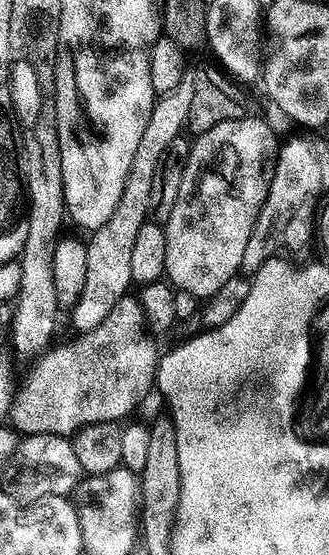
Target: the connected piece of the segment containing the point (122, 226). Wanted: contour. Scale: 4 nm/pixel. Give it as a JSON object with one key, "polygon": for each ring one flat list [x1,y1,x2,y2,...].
{"polygon":[[184,79,177,83,177,87,173,87,173,91,162,94,155,102,149,115,149,123,145,123,145,131,141,131,141,147,137,147,137,155,133,157,133,167,125,181,121,203,117,205,113,219,105,227,94,230,90,234,91,241,86,242,85,283,80,297,69,309,71,325,76,329,76,334,89,333,105,323,105,315,109,315,109,311,117,307,122,297,128,296,130,289,127,288,132,288,132,252,137,231,141,231,144,221,148,220,152,212,161,166,172,152,171,144,178,139,179,132,184,132,192,99,193,83,191,79]]}

